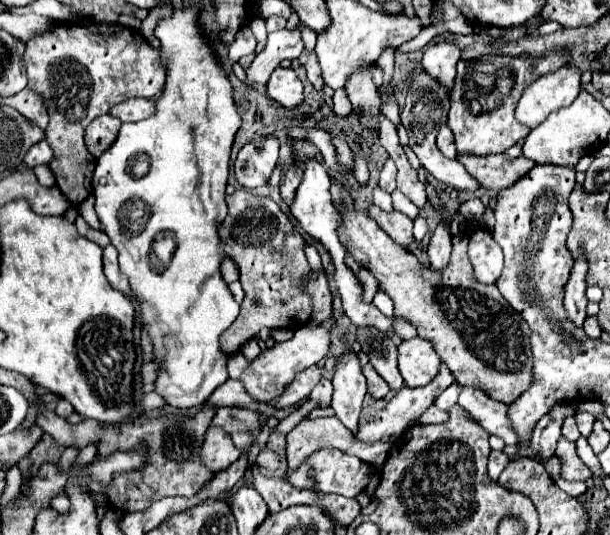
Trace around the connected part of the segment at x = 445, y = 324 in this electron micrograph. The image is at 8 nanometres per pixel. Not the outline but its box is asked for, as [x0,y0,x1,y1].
[335,201,531,403]

